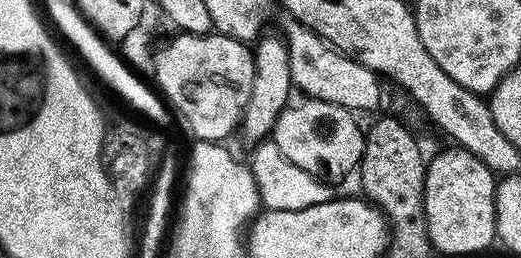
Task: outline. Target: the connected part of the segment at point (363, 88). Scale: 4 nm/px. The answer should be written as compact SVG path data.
M287 18L285 22L282 36L290 55L291 81L301 94L338 104L351 111L372 111L381 107L384 101L384 83L379 74L333 48L300 21Z

